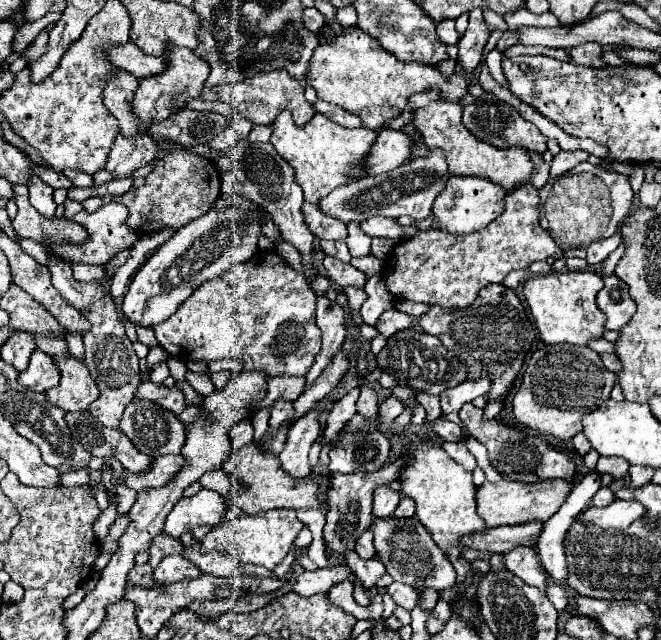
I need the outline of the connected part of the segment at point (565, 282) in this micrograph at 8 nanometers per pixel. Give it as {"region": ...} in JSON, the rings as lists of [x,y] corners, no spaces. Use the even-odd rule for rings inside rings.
{"region":[[[564,271],[550,275],[536,275],[524,283],[524,297],[534,315],[540,339],[544,343],[572,343],[588,345],[600,339],[606,331],[606,315],[596,305],[596,293],[602,289],[602,275],[592,271]]]}

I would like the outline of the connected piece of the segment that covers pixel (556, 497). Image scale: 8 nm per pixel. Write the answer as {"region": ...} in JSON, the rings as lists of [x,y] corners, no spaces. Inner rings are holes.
{"region":[[[576,475],[572,481],[556,479],[556,481],[534,481],[532,485],[522,481],[508,481],[502,479],[498,483],[484,483],[478,487],[476,501],[478,501],[478,515],[486,521],[488,527],[500,527],[500,525],[518,525],[526,521],[548,521],[560,505],[566,501],[570,491],[578,485],[580,477]]]}

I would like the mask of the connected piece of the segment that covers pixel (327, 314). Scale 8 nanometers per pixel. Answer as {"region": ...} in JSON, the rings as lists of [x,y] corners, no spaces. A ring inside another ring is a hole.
{"region":[[[318,297],[316,321],[322,331],[322,349],[316,355],[312,369],[306,375],[306,389],[312,387],[312,381],[316,381],[322,369],[328,367],[328,363],[332,361],[332,353],[336,353],[336,349],[342,347],[342,341],[346,337],[344,309],[338,303],[332,303],[328,297]]]}

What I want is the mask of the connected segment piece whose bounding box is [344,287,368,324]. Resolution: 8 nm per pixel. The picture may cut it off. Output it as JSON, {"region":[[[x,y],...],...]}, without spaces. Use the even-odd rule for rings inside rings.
{"region":[[[346,287],[344,293],[348,295],[348,301],[350,301],[352,320],[355,324],[362,324],[363,320],[360,316],[360,307],[368,299],[366,291],[364,289],[358,289],[358,287]]]}

